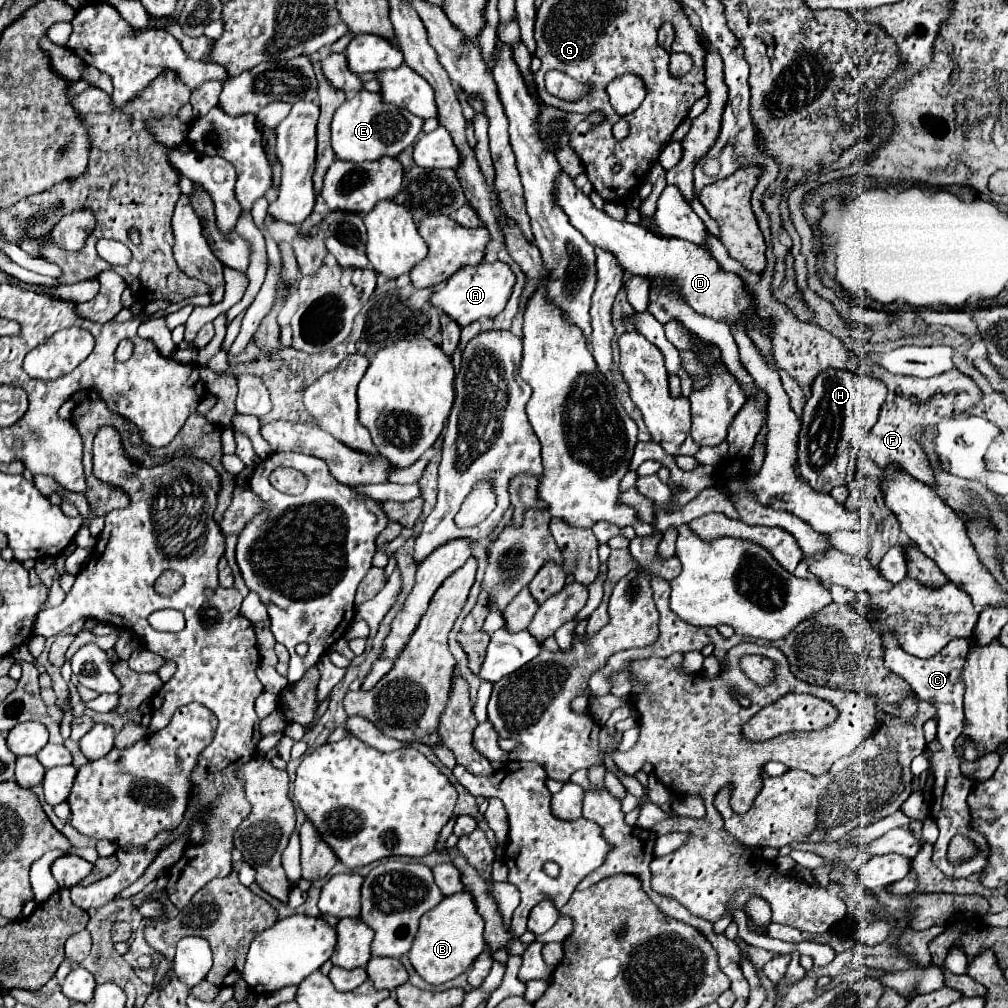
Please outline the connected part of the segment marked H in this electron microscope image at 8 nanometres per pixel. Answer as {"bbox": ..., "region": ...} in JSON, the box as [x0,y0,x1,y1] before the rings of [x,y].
{"bbox":[799,367,887,493],"region":[[[833,367],[815,377],[811,397],[803,407],[799,431],[799,471],[815,491],[829,493],[833,487],[847,485],[855,477],[855,457],[859,445],[877,423],[885,399],[887,385],[875,377]]]}

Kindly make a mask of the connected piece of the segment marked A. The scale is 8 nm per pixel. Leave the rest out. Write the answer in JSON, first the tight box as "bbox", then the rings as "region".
{"bbox":[431,261,515,327],"region":[[[483,261],[475,267],[463,267],[455,275],[451,275],[451,279],[447,279],[447,285],[441,291],[437,291],[431,301],[443,313],[447,313],[453,321],[457,321],[461,327],[465,327],[481,317],[487,317],[487,319],[497,317],[505,309],[505,305],[513,293],[513,285],[515,285],[515,275],[507,263]]]}

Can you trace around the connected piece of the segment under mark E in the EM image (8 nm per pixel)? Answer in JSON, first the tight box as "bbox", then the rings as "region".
{"bbox":[331,91,423,161],"region":[[[361,91],[349,97],[337,111],[331,123],[331,147],[337,159],[343,161],[375,161],[383,155],[397,157],[403,149],[407,149],[417,135],[423,131],[423,119],[413,115],[403,107],[395,107],[393,103],[385,103],[381,93]]]}

